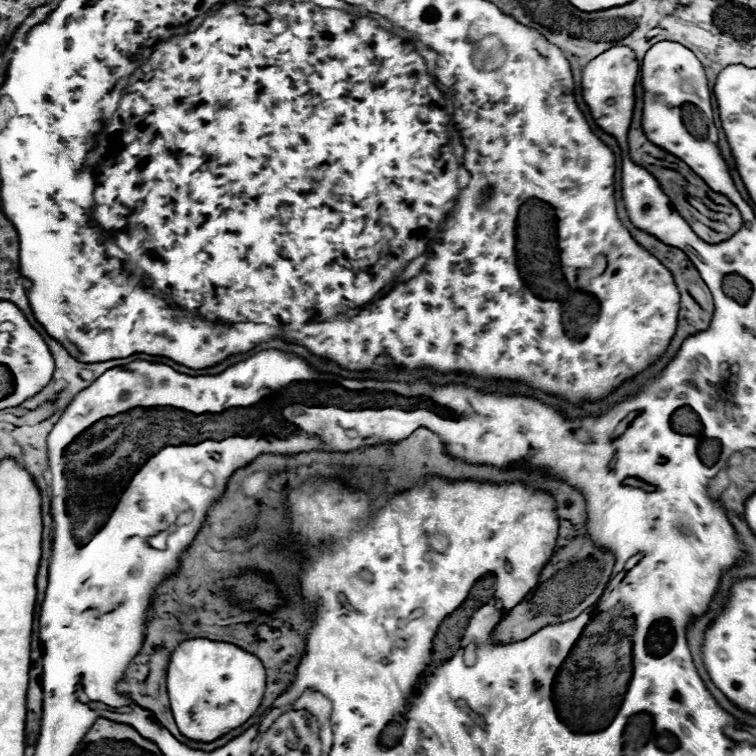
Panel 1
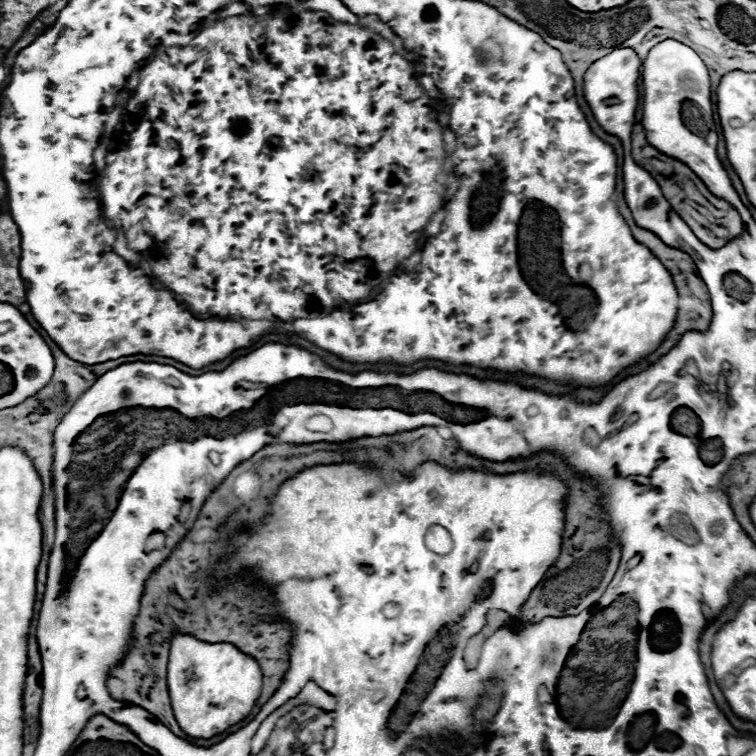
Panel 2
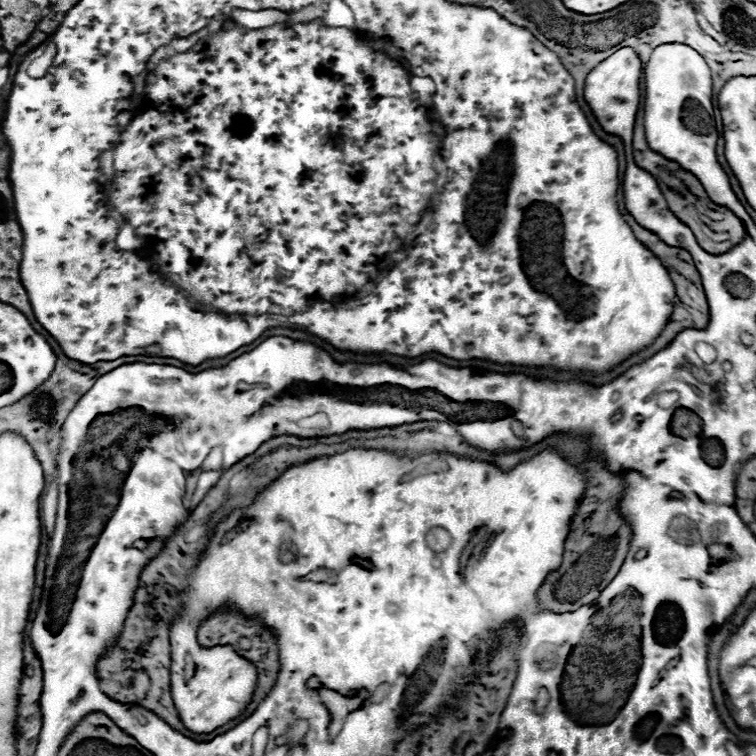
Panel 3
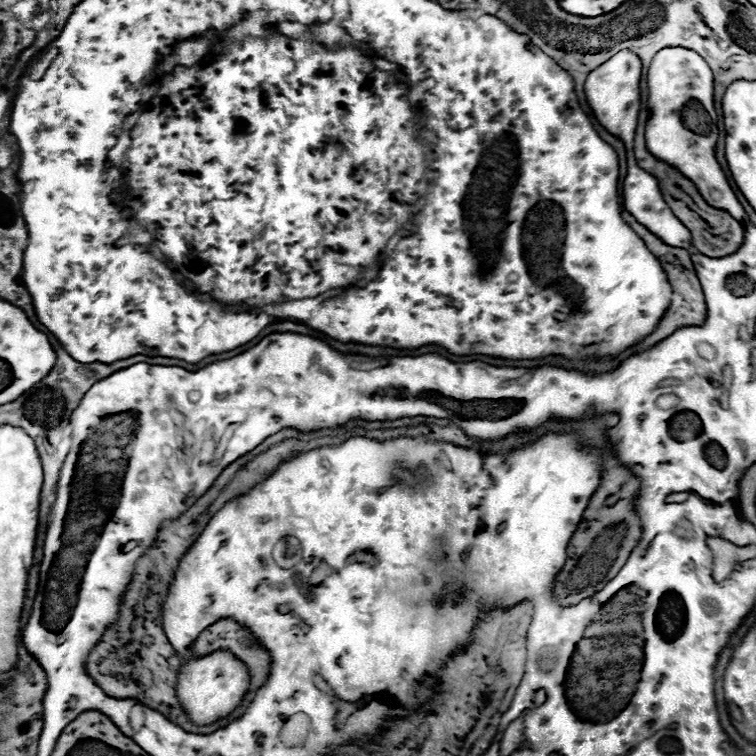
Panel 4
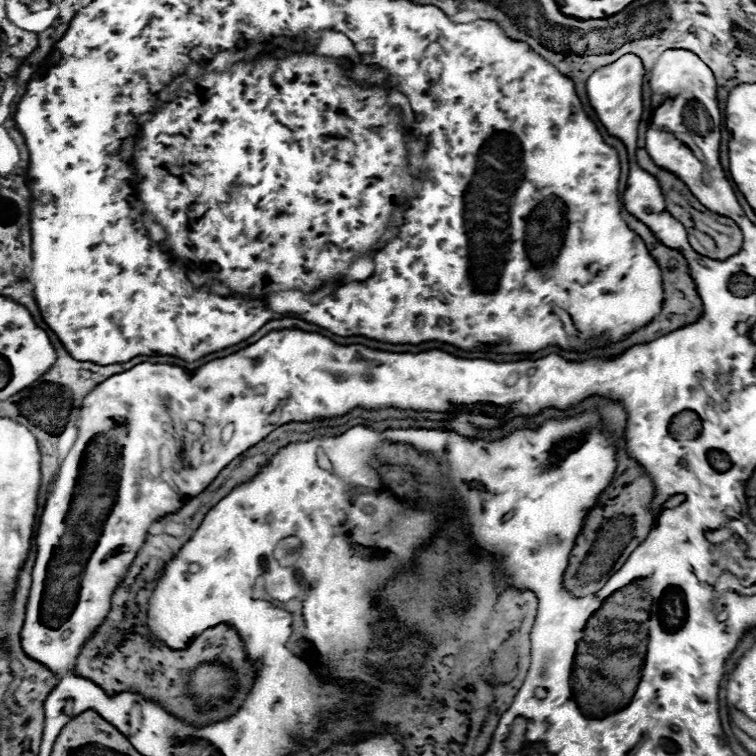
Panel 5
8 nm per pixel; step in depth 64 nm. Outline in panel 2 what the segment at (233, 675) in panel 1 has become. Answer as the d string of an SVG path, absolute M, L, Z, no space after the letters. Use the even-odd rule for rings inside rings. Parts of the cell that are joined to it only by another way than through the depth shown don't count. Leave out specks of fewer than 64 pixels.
M175 633L170 643L168 692L178 726L192 738L212 738L244 720L262 692L260 664L230 643L212 644Z

